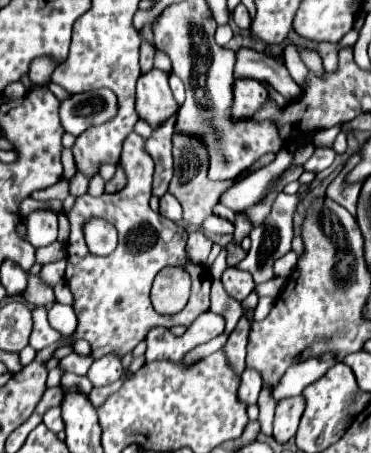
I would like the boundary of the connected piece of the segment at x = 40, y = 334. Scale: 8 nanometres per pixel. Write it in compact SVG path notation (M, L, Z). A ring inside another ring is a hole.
M35 307L33 309L33 331L31 331L31 337L29 337L29 345L35 349L35 351L41 351L43 347L55 343L61 339L61 333L55 331L49 321L47 321L47 311L45 307Z

